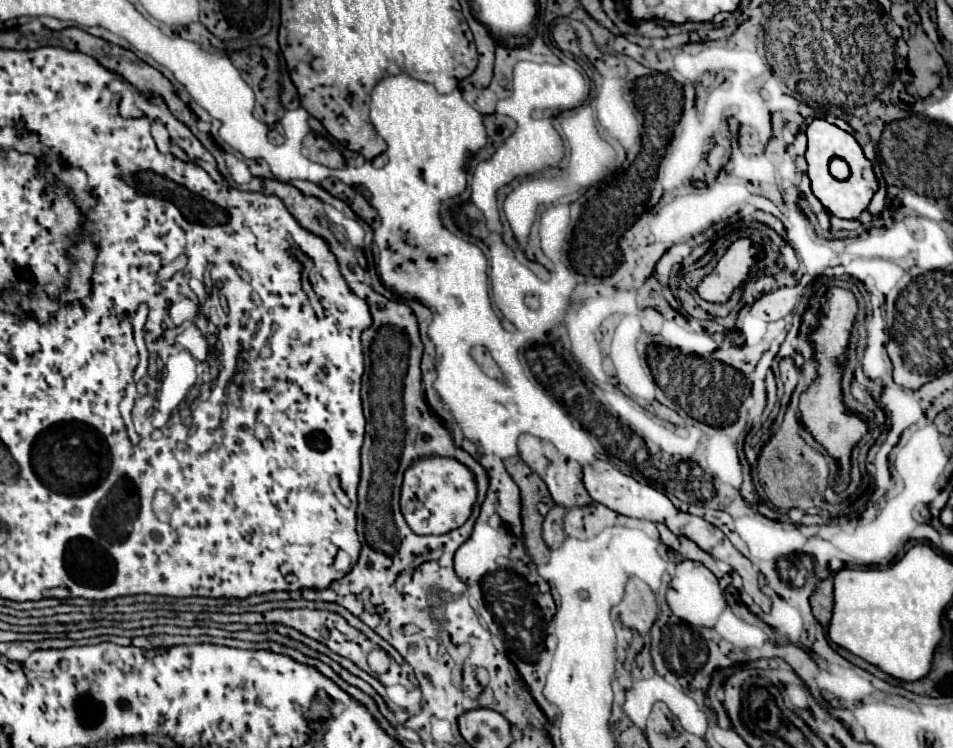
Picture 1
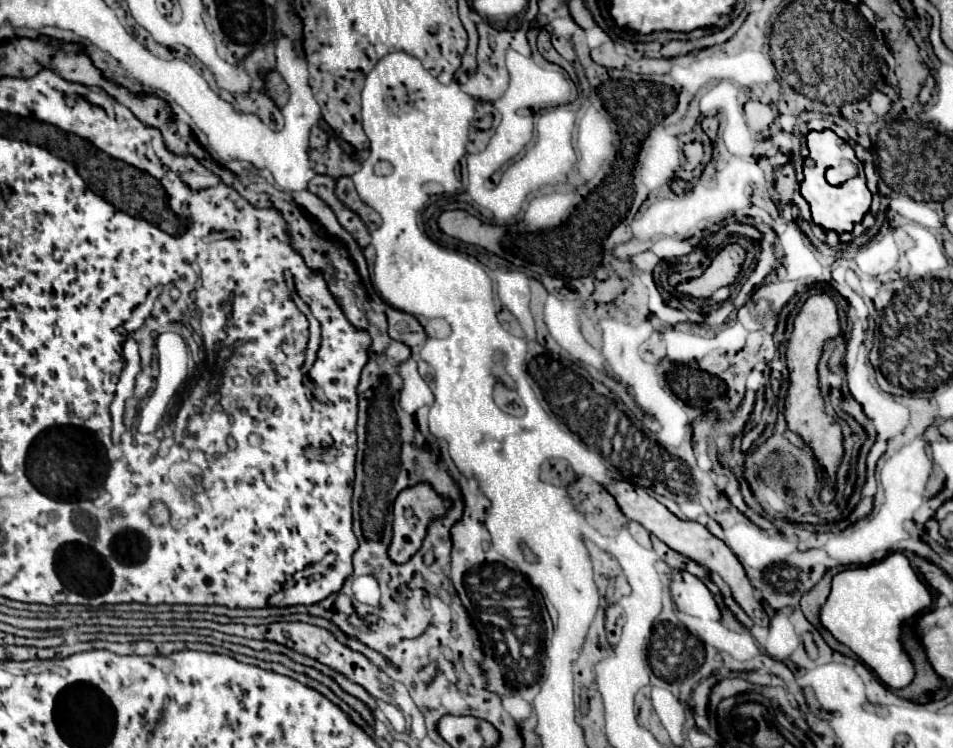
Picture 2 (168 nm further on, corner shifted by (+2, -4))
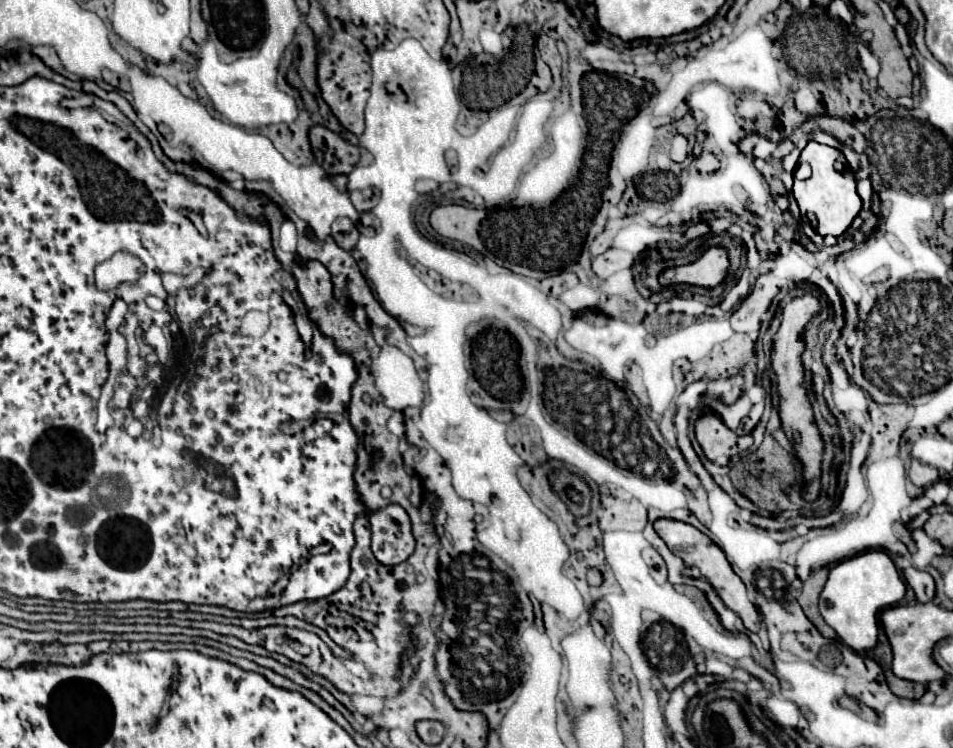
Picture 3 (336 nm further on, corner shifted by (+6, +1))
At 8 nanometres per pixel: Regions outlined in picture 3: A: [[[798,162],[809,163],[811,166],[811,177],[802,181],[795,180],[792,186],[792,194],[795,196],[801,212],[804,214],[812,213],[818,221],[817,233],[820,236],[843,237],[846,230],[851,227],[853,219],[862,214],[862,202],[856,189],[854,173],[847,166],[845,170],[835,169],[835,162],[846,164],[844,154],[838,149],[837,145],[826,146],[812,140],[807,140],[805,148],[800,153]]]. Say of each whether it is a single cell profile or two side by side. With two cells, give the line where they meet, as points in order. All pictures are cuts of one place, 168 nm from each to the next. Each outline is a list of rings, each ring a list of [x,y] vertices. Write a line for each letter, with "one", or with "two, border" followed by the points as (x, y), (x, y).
A: one

